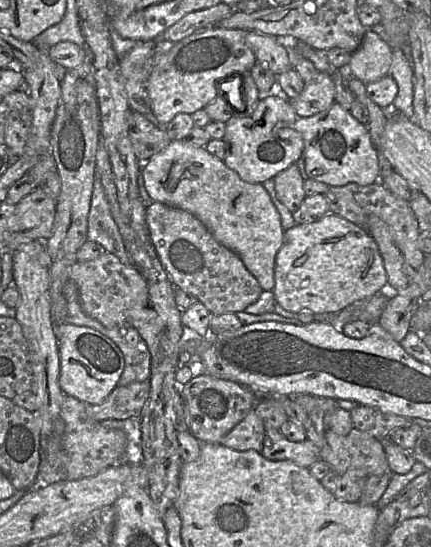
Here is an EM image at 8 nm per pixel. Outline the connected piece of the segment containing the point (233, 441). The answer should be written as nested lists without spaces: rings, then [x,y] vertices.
[[[251,409],[242,421],[220,439],[218,444],[237,451],[252,449],[260,452],[264,436],[264,424],[255,409]]]

